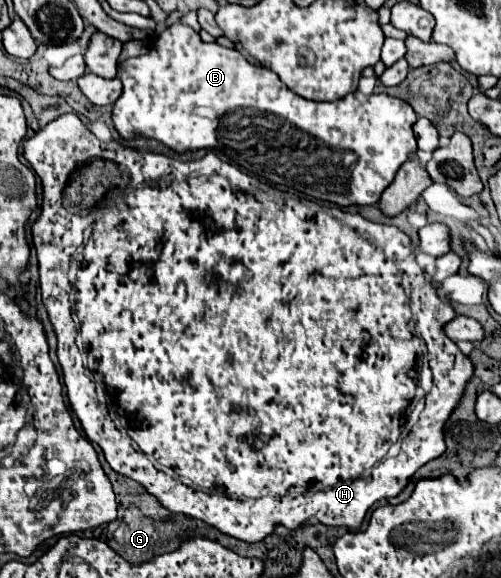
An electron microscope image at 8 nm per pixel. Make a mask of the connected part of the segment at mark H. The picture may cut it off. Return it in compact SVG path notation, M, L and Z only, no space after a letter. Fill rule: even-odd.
M66 113L54 119L34 137L30 137L24 143L24 157L30 161L44 187L42 213L32 225L32 237L34 243L40 243L36 245L36 253L40 265L42 301L58 337L58 361L62 365L70 407L80 419L86 437L100 445L110 467L116 473L144 485L148 493L152 493L166 509L200 519L220 529L222 533L248 543L262 541L274 531L276 525L296 529L310 517L318 517L318 521L324 525L356 529L360 527L372 503L396 497L424 463L444 453L444 421L450 417L458 399L462 397L464 385L470 379L474 365L456 347L456 343L444 335L444 323L454 319L456 313L452 309L450 315L450 305L442 303L436 295L436 287L426 281L424 271L414 261L410 237L404 235L398 227L370 222L362 219L358 213L348 213L336 206L322 207L314 201L286 197L282 191L274 191L270 185L264 185L254 177L238 171L234 163L220 159L214 152L208 152L200 161L184 163L152 151L140 153L116 141L102 143L78 119L76 113ZM74 257L80 265L80 271L76 273L76 301L70 303L72 283L68 279L68 269ZM400 269L404 277L408 277L408 283L403 279ZM416 333L428 349L428 363L434 373L434 385L428 393L428 401L420 413L418 423L402 437L400 451L394 457L388 457L390 447L400 439L404 419L408 417L408 407L422 393L418 389L420 373L416 365ZM82 349L86 349L86 361L92 357L92 367L86 365ZM85 371L94 373L92 380ZM92 381L102 393L104 405L98 401ZM114 421L124 421L124 429L128 429L132 437L128 437L128 433L120 433ZM200 469L210 469L210 475L202 475Z

